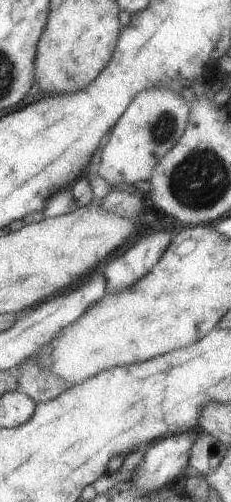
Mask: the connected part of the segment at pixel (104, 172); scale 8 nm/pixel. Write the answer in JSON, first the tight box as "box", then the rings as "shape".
{"box":[96,89,189,186],"shape":[[[166,89],[140,91],[123,110],[110,130],[110,137],[100,150],[96,171],[108,186],[149,180],[157,162],[176,144],[184,132],[189,105],[180,95]]]}

